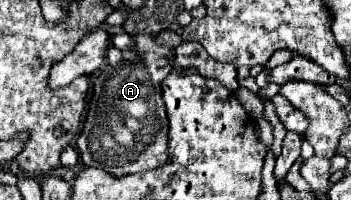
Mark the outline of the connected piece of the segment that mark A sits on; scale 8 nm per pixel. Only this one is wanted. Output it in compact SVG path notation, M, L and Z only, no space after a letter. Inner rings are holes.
M152 33L132 35L132 49L140 53L152 53L152 55L128 53L124 55L124 63L120 67L100 69L92 75L90 107L88 107L82 133L76 139L76 151L80 155L82 167L96 167L110 173L112 177L124 177L124 175L156 169L168 161L168 119L166 119L166 107L162 101L160 85L174 67L174 49L166 45L158 45L154 37L156 35Z

